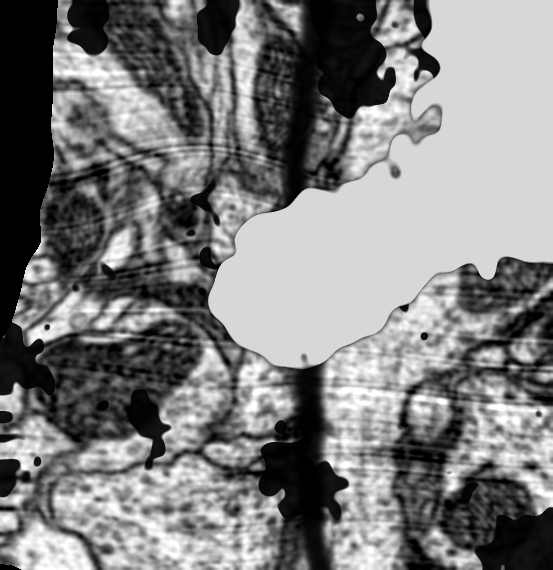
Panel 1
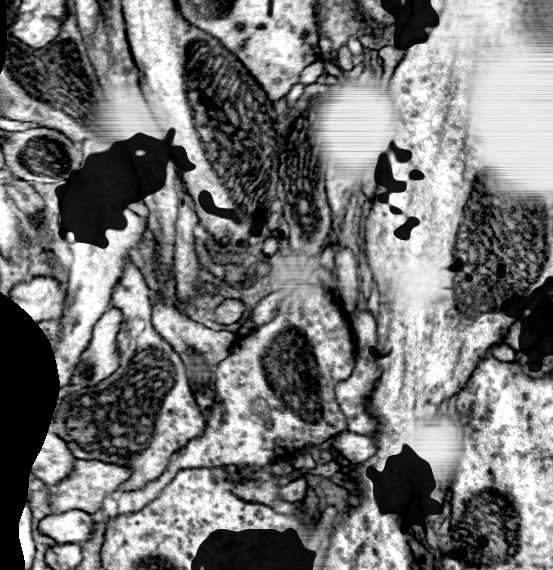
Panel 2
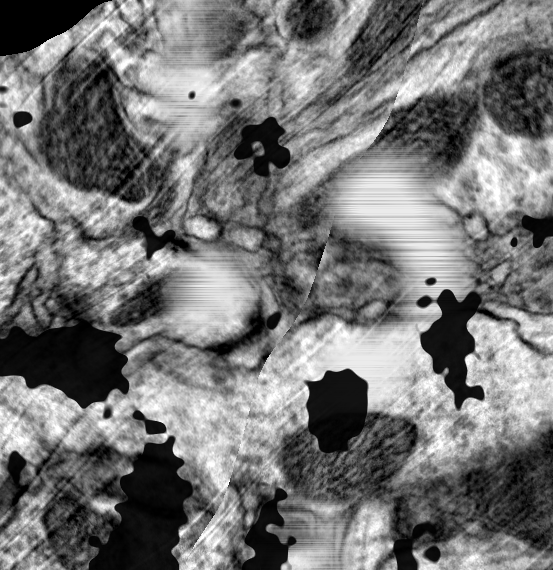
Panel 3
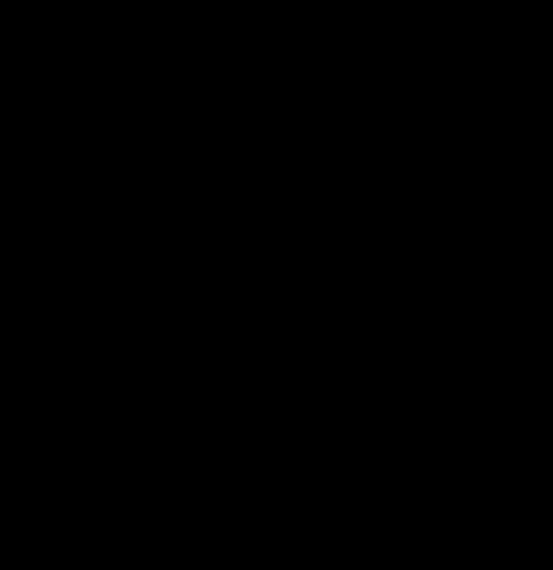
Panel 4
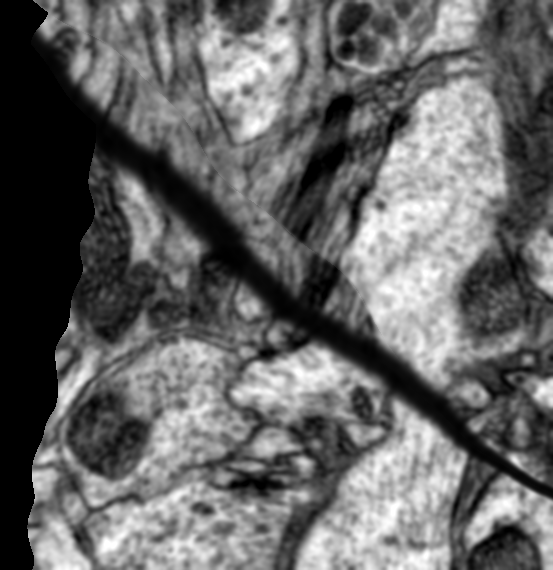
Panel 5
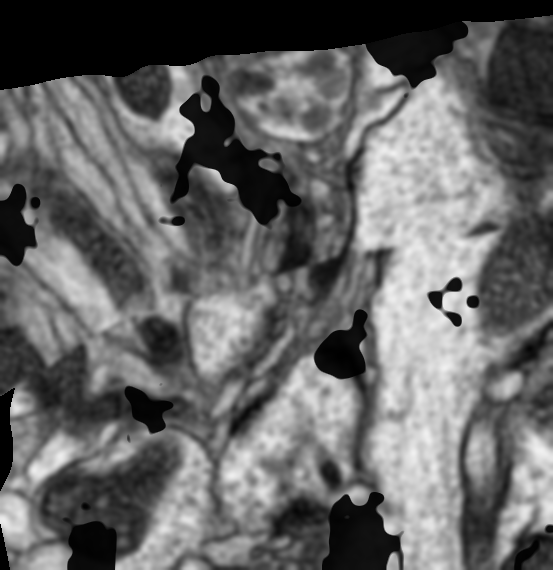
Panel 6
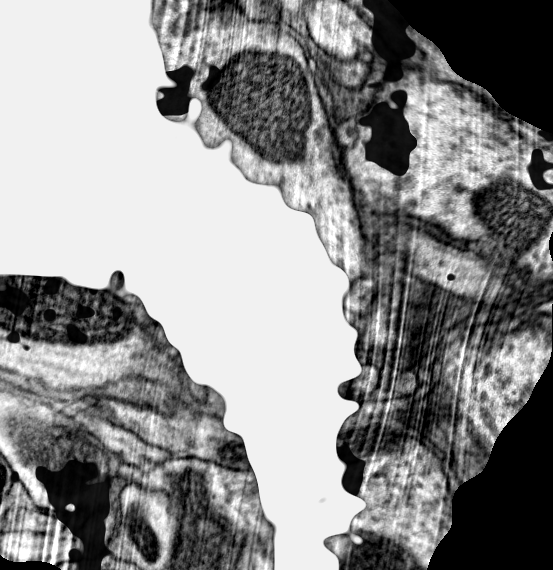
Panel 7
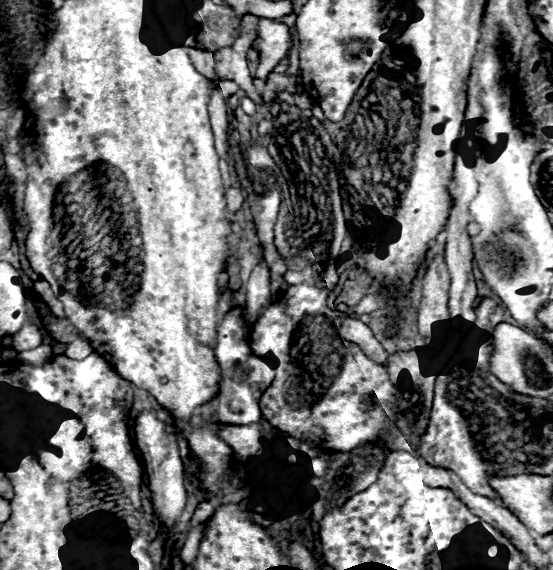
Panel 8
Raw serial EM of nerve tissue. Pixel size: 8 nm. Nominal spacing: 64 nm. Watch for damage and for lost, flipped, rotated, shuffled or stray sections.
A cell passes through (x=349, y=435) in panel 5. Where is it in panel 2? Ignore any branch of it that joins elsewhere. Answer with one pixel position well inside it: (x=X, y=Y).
(x=356, y=449)

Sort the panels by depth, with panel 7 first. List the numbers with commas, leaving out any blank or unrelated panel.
7, 8, 2, 3, 1, 6, 5

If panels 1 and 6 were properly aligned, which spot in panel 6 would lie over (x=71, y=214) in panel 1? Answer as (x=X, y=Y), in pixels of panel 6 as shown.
(x=10, y=359)

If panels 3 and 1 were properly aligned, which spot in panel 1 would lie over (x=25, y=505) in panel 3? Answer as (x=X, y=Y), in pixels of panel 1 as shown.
(x=440, y=556)

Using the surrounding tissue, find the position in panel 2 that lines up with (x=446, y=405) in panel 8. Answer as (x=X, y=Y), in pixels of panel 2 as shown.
(x=172, y=386)

